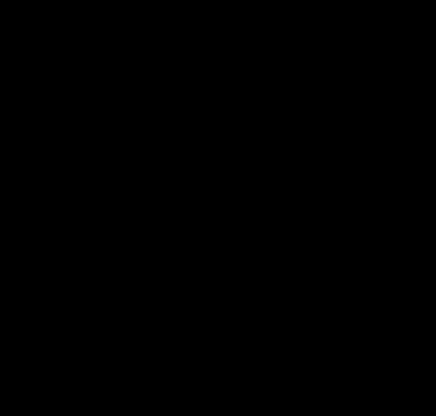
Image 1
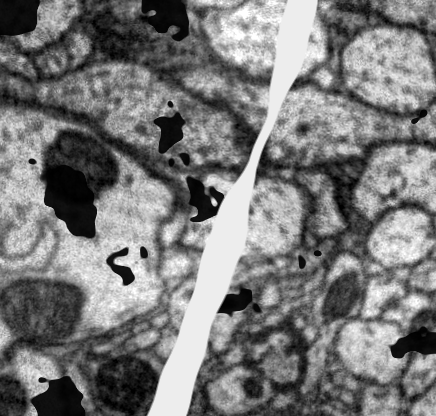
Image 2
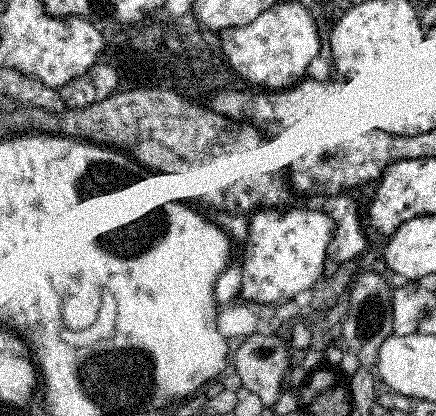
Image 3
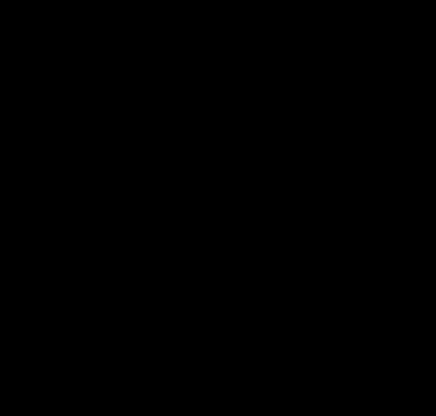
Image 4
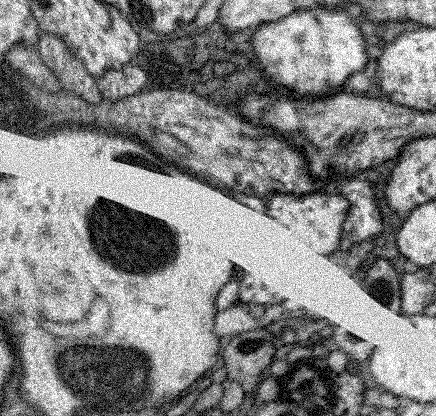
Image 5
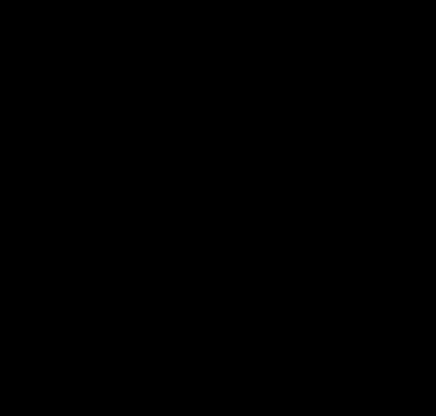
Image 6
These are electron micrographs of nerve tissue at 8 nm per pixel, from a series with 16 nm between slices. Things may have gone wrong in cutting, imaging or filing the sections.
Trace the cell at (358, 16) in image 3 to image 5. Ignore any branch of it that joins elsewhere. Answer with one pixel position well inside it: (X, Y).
(429, 69)

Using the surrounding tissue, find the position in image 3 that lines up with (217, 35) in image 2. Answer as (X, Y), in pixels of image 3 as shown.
(237, 53)

